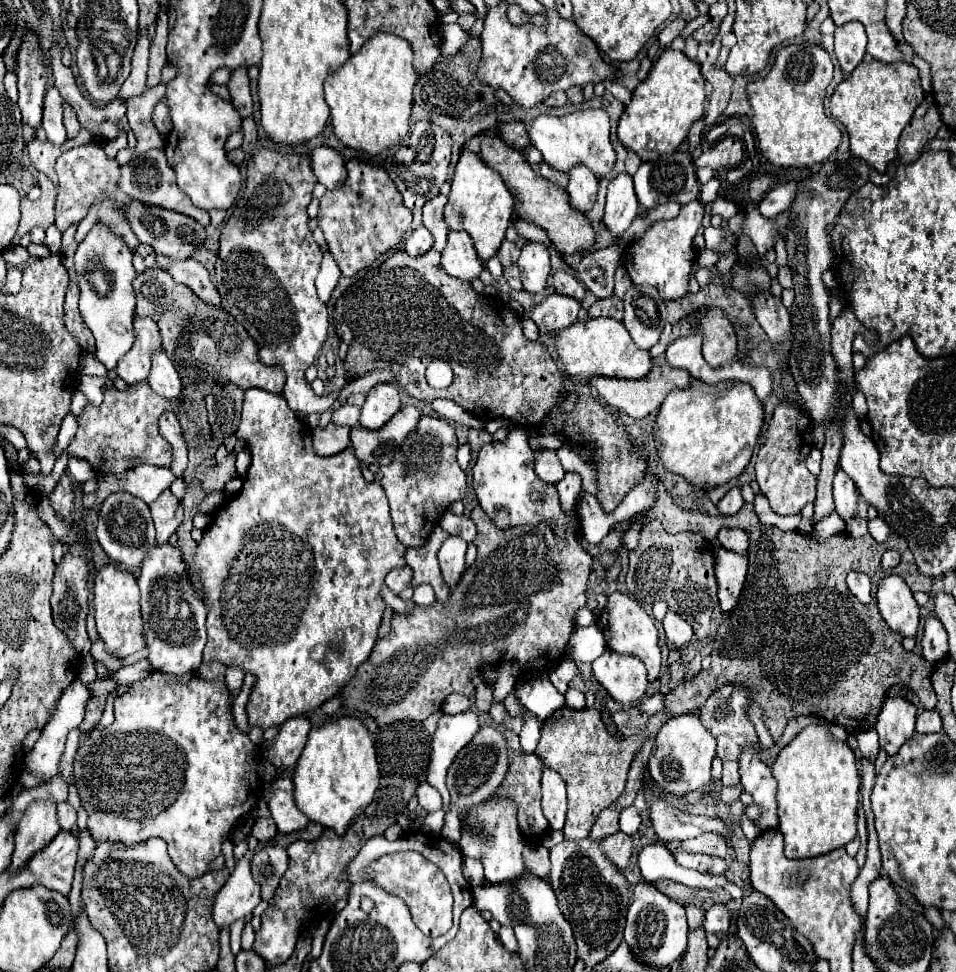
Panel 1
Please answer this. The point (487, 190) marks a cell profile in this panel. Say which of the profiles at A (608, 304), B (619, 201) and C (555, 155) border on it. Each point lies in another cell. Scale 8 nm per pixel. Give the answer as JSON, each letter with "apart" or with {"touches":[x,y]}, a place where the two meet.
{"A":"apart","B":"apart","C":"apart"}

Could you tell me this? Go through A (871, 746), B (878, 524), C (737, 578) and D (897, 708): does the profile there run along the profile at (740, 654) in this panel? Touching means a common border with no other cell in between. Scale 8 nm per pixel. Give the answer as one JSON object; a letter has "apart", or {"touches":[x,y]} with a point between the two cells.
{"A":{"touches":[865,729]},"B":{"touches":[877,541]},"C":{"touches":[743,587]},"D":{"touches":[879,711]}}

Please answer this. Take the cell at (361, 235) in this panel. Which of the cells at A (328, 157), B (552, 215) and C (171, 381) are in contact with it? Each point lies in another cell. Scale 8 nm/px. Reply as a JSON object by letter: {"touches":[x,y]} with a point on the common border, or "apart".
{"A":{"touches":[344,180]},"B":"apart","C":"apart"}

